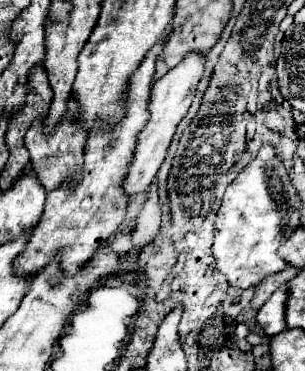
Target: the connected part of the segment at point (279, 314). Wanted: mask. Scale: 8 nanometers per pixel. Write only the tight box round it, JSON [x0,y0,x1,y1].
[257,285,287,337]

